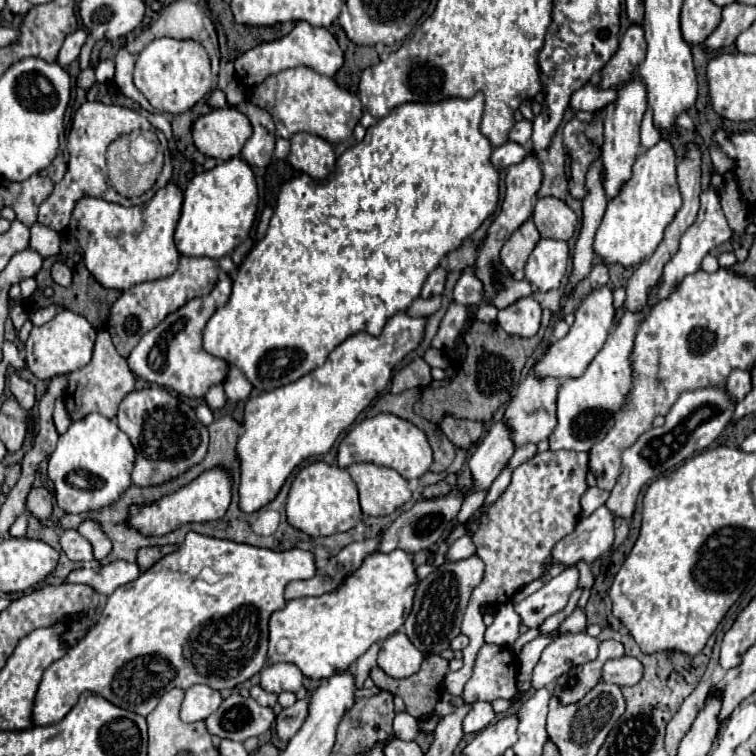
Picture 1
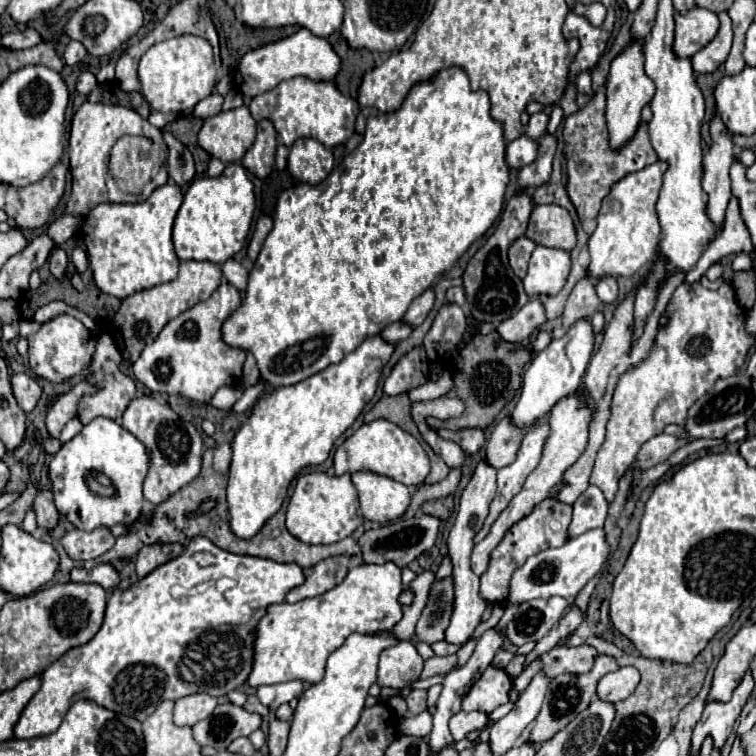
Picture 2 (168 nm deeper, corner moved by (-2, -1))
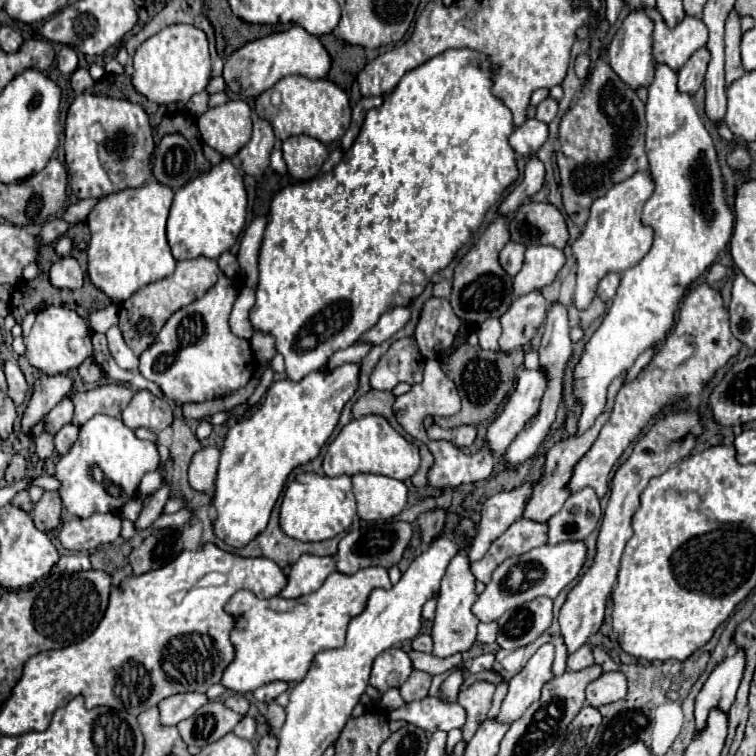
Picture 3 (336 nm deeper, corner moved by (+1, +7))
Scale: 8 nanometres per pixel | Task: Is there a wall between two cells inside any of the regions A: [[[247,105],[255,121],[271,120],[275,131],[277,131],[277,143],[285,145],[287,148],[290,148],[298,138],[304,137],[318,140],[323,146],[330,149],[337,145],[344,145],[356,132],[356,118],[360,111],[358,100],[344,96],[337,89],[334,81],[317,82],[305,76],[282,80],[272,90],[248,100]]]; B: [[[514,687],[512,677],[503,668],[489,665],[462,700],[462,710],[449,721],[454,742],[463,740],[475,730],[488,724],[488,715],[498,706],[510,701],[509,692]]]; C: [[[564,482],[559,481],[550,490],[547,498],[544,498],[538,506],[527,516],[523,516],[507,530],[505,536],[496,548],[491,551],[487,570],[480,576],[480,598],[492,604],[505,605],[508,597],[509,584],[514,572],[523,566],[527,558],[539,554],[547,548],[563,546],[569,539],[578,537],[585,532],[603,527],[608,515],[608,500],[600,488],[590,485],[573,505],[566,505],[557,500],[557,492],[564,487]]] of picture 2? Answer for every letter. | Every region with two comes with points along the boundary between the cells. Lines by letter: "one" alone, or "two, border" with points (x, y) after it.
A: one
B: two, border (462, 710), (471, 711), (479, 709), (487, 715)
C: two, border (572, 505), (571, 521), (567, 531), (570, 538)

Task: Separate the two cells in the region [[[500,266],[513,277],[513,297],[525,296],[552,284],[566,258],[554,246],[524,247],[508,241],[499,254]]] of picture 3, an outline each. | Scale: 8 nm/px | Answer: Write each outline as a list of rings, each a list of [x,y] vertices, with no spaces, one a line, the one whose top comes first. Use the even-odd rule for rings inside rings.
[[[508,241],[506,246],[502,248],[499,254],[500,266],[504,268],[504,271],[510,277],[516,276],[521,270],[525,258],[525,250],[527,250],[527,247],[512,241]]]
[[[554,246],[527,247],[523,266],[513,277],[513,297],[525,296],[533,290],[540,291],[552,284],[565,261],[564,252]]]

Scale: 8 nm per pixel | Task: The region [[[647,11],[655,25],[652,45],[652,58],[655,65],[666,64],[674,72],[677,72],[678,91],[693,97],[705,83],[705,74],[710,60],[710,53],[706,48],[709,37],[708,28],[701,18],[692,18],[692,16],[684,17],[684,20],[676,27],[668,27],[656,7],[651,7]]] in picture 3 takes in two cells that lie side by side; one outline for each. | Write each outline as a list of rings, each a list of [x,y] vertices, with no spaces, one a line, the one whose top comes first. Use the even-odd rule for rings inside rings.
[[[656,7],[649,8],[648,15],[654,21],[652,58],[655,65],[666,64],[674,72],[708,43],[708,28],[701,18],[684,17],[676,27],[668,27]]]
[[[706,47],[700,48],[677,73],[678,91],[693,97],[699,88],[704,86],[705,74],[710,60]]]

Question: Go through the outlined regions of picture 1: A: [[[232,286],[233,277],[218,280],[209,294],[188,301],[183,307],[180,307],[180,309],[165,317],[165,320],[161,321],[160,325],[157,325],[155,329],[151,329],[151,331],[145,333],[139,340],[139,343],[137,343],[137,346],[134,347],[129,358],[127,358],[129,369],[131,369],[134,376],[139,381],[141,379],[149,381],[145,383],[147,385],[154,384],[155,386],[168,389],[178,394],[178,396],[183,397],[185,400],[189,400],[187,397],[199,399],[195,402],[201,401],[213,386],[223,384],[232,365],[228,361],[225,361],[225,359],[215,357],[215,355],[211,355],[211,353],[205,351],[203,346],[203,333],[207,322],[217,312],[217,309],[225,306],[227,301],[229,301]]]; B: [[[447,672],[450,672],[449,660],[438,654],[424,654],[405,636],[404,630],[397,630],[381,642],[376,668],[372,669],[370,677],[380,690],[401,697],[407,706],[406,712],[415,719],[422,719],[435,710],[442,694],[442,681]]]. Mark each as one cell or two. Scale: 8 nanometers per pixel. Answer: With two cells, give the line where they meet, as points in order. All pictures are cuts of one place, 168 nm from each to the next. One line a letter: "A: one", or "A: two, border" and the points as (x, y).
A: one
B: two, border (426, 655), (419, 668), (406, 678), (394, 678), (376, 666)

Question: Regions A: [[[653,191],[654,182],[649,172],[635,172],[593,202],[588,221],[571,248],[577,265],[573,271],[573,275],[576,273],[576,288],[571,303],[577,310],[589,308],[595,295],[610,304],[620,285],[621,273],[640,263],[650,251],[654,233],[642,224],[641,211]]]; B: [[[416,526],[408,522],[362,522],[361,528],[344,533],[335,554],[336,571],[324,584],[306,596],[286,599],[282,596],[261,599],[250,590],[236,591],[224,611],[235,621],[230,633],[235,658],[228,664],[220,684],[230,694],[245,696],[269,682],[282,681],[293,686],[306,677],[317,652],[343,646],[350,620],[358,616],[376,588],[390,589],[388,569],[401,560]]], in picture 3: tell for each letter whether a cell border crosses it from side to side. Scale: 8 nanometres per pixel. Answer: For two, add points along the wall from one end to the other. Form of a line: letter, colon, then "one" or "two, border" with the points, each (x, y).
A: two, border (620, 274), (616, 272), (607, 273), (597, 284), (597, 294)
B: two, border (387, 569), (381, 565), (370, 565), (350, 574), (336, 571)

